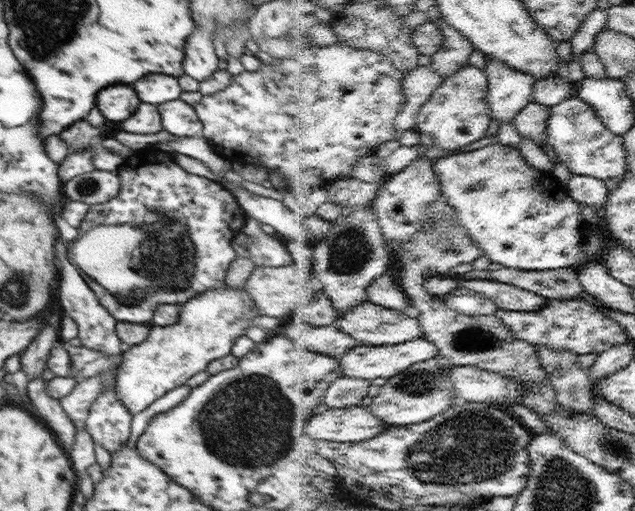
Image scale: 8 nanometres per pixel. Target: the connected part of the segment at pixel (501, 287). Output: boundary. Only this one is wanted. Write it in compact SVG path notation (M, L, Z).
M481 278L461 280L461 287L485 293L499 308L512 311L540 311L551 303L551 300L543 295L498 280Z

